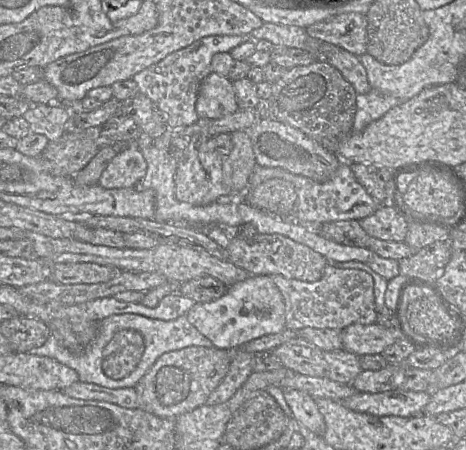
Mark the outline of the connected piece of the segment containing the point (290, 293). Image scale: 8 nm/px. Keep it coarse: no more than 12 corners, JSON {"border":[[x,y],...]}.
{"border":[[328,263],[315,282],[270,277],[286,329],[376,323],[374,280]]}

